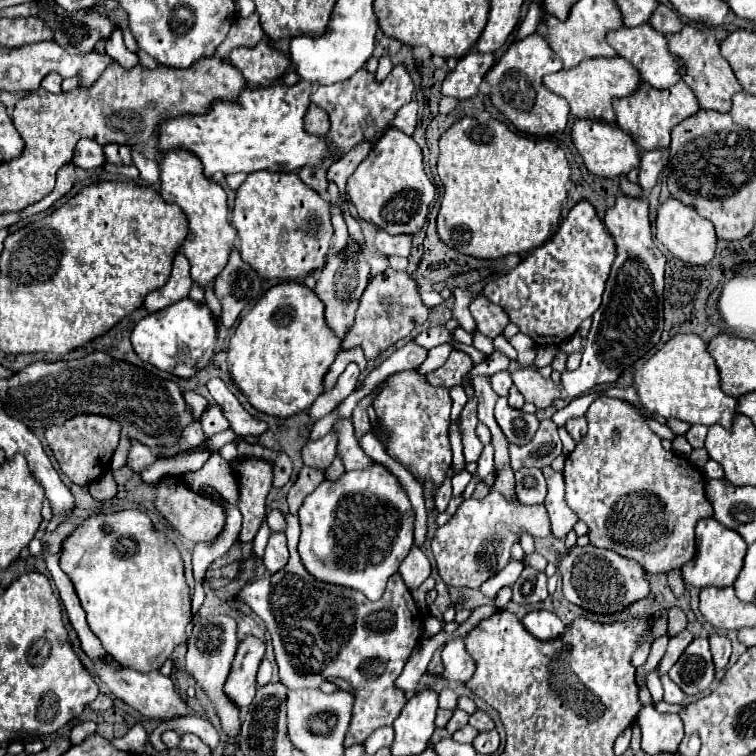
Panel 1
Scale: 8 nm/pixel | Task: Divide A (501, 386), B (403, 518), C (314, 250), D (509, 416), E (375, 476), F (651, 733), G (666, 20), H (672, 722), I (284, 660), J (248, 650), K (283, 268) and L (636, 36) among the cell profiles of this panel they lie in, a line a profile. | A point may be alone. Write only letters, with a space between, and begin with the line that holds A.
A
B E
C K
D
F H
G
I
J
L

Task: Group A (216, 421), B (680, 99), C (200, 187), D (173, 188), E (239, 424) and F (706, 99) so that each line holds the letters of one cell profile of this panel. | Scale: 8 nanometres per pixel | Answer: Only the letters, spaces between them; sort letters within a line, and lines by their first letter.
A
B
C D
E
F

